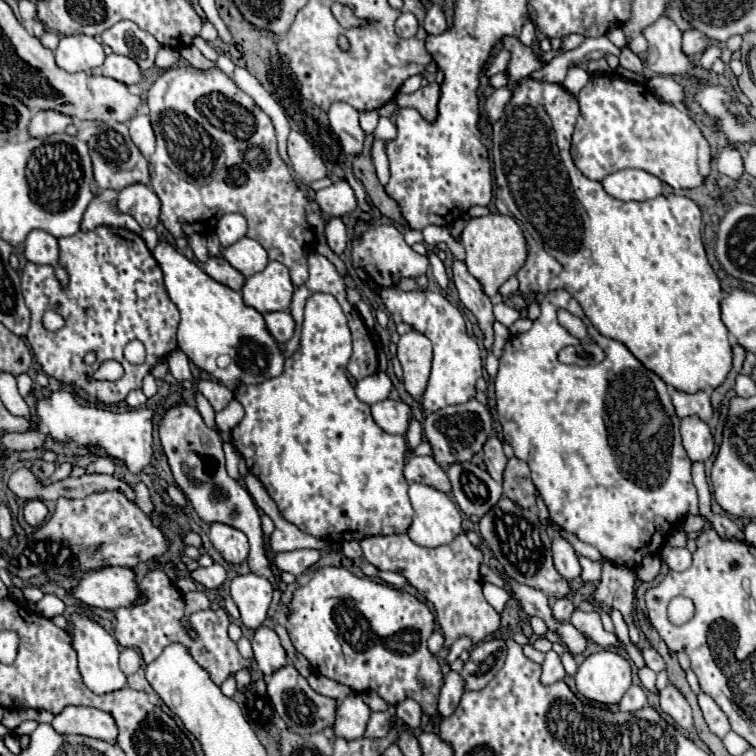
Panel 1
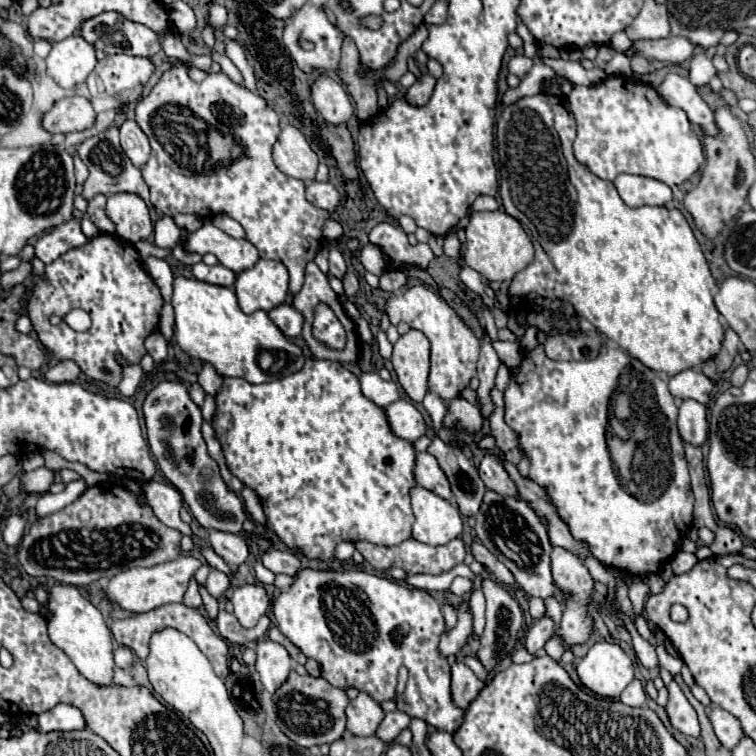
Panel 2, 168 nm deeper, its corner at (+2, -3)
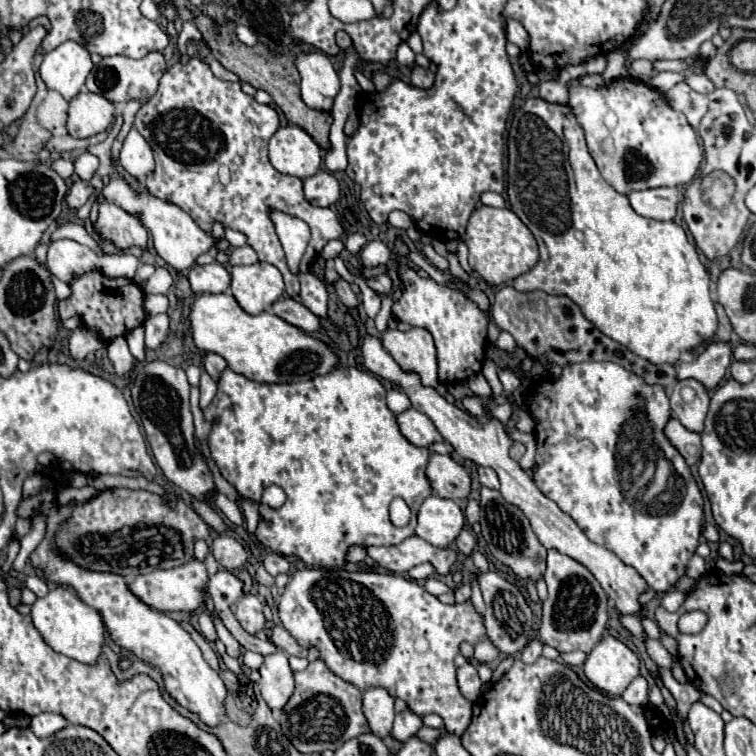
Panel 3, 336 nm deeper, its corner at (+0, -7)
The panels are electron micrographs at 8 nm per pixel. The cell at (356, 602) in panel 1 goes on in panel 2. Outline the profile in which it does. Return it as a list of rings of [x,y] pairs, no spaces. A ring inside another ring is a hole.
[[[301,569],[299,575],[295,577],[293,585],[289,587],[289,591],[283,591],[275,603],[273,603],[273,613],[275,613],[275,619],[277,619],[277,625],[281,629],[281,633],[295,645],[299,647],[309,659],[315,659],[321,667],[321,677],[327,679],[333,687],[355,687],[359,691],[365,691],[369,693],[375,701],[389,701],[393,699],[397,703],[397,709],[407,713],[409,717],[417,717],[417,719],[423,719],[427,721],[429,725],[433,725],[435,729],[441,729],[441,731],[447,731],[447,733],[455,733],[457,727],[461,725],[463,721],[463,709],[455,707],[453,701],[451,701],[451,673],[449,673],[449,665],[445,661],[445,657],[439,655],[437,651],[437,643],[439,643],[439,637],[441,633],[445,631],[445,621],[443,621],[443,615],[441,615],[441,607],[439,603],[425,591],[419,591],[419,589],[413,589],[409,585],[403,585],[403,583],[395,583],[387,577],[377,577],[377,575],[371,575],[371,573],[363,573],[363,571],[313,571],[313,569]],[[401,667],[407,667],[409,671],[409,679],[407,679],[407,687],[401,695],[397,695],[397,673]]]

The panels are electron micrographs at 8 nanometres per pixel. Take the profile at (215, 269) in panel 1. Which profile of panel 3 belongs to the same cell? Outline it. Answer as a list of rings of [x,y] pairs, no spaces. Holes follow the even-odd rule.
[[[221,263],[193,265],[189,271],[189,283],[195,293],[223,293],[229,289],[229,271]]]

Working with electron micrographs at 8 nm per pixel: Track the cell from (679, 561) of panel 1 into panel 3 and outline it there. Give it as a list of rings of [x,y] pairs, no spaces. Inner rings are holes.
[[[693,555],[691,561],[689,561],[689,565],[687,565],[687,575],[697,581],[697,579],[701,579],[703,573],[705,573],[705,561],[703,561],[703,557]]]

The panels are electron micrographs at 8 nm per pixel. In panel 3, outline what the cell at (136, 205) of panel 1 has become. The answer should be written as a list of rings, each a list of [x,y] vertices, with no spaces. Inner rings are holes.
[[[101,203],[97,221],[93,223],[93,229],[99,233],[103,241],[111,241],[117,249],[129,249],[129,247],[143,247],[147,249],[149,233],[141,225],[141,221],[123,211],[121,207],[113,203]]]

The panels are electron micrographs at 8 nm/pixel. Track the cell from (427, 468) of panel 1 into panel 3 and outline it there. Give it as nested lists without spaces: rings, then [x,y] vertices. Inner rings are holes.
[[[431,453],[427,465],[427,477],[431,481],[433,491],[439,497],[447,499],[467,499],[471,491],[471,477],[469,471],[459,465],[451,455]]]

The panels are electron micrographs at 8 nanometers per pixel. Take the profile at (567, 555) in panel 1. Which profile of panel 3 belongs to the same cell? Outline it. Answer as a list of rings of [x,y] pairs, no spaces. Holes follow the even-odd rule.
[[[553,549],[547,551],[545,583],[549,595],[543,601],[539,627],[541,643],[555,647],[559,653],[573,649],[589,653],[601,641],[609,619],[609,597],[605,595],[603,587],[597,583],[597,579],[585,565]]]

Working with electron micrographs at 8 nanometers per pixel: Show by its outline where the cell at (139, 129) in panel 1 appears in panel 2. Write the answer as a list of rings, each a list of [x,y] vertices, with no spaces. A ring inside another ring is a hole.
[[[127,119],[119,127],[119,131],[121,131],[121,147],[123,147],[125,155],[133,161],[135,167],[143,167],[151,155],[147,135],[141,131],[137,121],[133,121],[133,119]]]

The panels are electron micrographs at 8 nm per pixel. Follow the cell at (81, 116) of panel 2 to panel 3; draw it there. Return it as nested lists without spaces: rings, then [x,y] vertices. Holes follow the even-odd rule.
[[[83,89],[69,103],[67,131],[71,137],[91,137],[103,133],[113,123],[113,111],[115,105],[109,103],[109,99]]]

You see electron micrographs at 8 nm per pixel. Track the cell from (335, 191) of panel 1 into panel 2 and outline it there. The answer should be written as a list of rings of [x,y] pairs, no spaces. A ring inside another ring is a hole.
[[[311,181],[307,185],[307,199],[309,199],[311,205],[333,213],[337,209],[339,201],[341,201],[341,195],[329,181],[327,183],[313,183]]]

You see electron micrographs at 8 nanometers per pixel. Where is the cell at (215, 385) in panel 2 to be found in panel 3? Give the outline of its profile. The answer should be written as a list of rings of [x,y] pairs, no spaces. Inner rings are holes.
[[[207,353],[203,367],[205,367],[205,371],[213,377],[213,381],[217,381],[219,375],[221,375],[221,371],[227,367],[227,363],[225,363],[225,359],[223,359],[221,355],[217,355],[217,353]]]

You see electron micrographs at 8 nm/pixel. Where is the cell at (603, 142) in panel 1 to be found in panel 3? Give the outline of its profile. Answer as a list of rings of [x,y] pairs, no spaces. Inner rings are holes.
[[[627,77],[617,79],[599,89],[573,85],[569,91],[569,107],[577,117],[577,123],[585,131],[589,153],[595,159],[601,175],[617,193],[627,195],[629,191],[687,185],[697,175],[699,165],[703,161],[703,149],[699,145],[699,139],[693,127],[687,123],[685,115],[681,111],[675,111],[667,103],[667,99],[659,95],[653,87],[645,83],[637,83],[635,79],[627,79]]]

